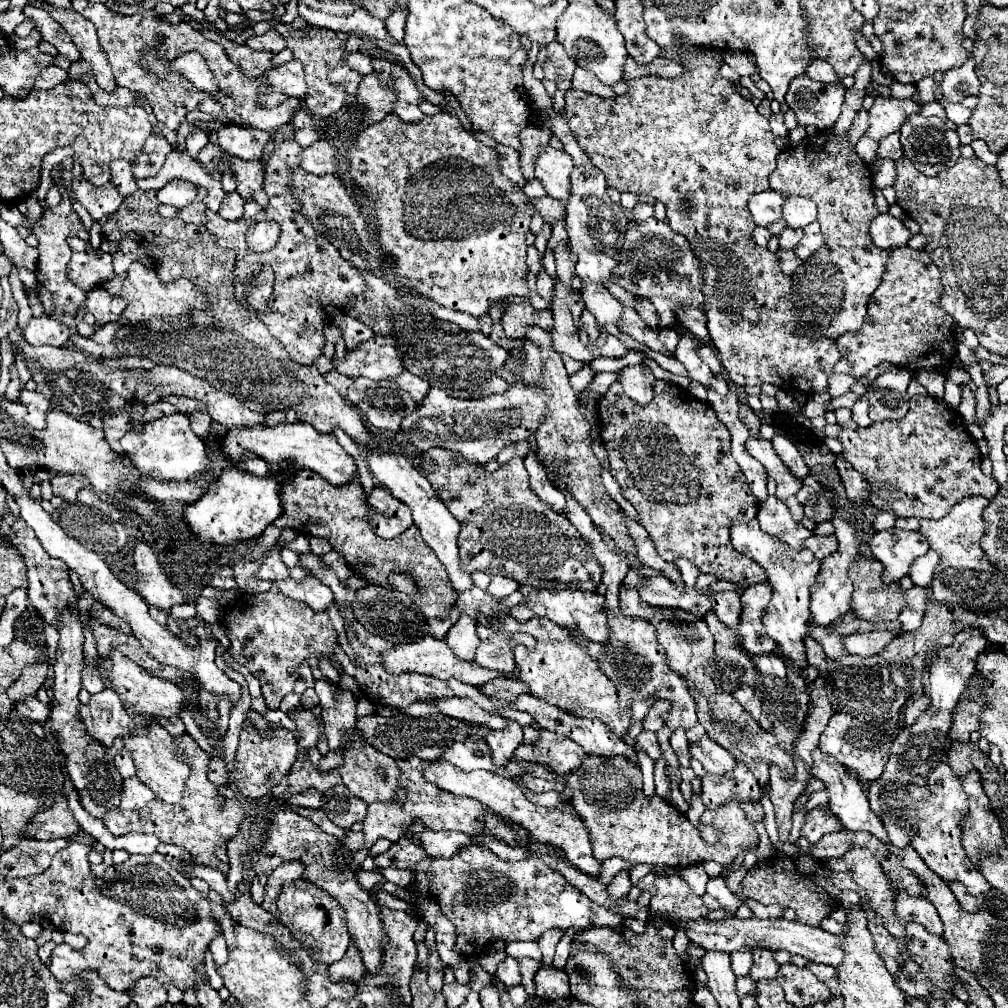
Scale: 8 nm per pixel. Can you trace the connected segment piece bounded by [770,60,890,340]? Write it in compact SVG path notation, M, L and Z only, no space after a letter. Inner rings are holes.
M864 60L854 72L856 82L846 90L846 100L838 122L830 130L822 130L816 136L804 138L798 146L784 148L778 154L778 168L770 176L772 190L784 196L810 198L818 206L818 222L822 226L824 246L798 270L800 288L808 288L810 292L816 288L816 308L812 308L812 316L816 316L814 320L824 320L824 328L828 328L828 332L824 332L822 338L830 340L836 340L838 336L854 332L862 326L866 304L872 292L878 288L886 270L886 260L890 256L888 250L874 246L868 236L868 224L872 222L872 216L880 214L874 206L872 174L846 136L870 86L870 70L870 62Z

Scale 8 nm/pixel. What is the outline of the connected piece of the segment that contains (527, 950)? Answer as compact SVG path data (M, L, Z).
M512 942L512 944L506 944L506 954L516 958L516 960L520 960L520 958L540 960L542 958L538 942Z

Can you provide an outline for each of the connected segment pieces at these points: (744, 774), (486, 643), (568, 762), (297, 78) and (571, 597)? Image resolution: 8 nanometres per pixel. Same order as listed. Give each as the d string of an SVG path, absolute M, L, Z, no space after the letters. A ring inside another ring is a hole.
M736 760L732 772L716 776L706 774L702 782L702 800L706 808L718 808L724 800L760 800L760 786L744 762Z
M478 624L478 636L480 636L480 646L476 650L476 664L488 670L504 672L512 676L516 670L516 664L512 660L512 644L524 644L530 648L534 644L534 638L528 634L508 634L508 632L498 632L490 634L490 628L484 628Z
M540 730L540 736L534 744L520 744L514 752L514 760L546 766L556 774L570 772L570 768L576 768L584 756L584 750L576 748L572 740L556 736L548 730Z
M290 60L278 68L264 72L262 80L268 80L268 92L258 96L262 108L274 108L284 102L284 98L304 98L304 70L298 60Z
M538 590L532 596L524 598L512 610L512 618L518 622L526 622L532 616L544 616L554 624L576 628L572 614L576 610L594 614L600 612L604 606L604 596L596 592L580 592L580 590Z

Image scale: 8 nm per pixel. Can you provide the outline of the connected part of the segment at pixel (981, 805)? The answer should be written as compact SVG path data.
M972 770L966 776L960 776L960 784L968 794L968 814L960 824L962 846L968 858L978 866L980 848L996 848L996 844L1004 844L1004 840L1000 832L1000 822L994 816L988 796L982 790L980 774Z

